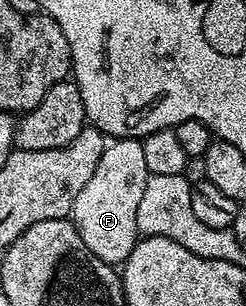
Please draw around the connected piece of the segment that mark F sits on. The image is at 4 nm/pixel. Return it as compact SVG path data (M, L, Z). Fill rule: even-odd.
M115 139L105 144L94 176L74 199L70 216L82 241L99 260L116 267L122 265L133 251L140 237L137 213L148 176L141 140Z

